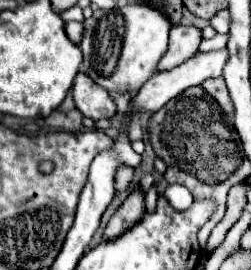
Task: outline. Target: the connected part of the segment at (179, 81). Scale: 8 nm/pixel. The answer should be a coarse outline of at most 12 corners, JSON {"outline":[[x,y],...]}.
{"outline":[[228,51],[196,53],[158,71],[132,99],[132,111],[158,111],[170,99],[220,77]]}

